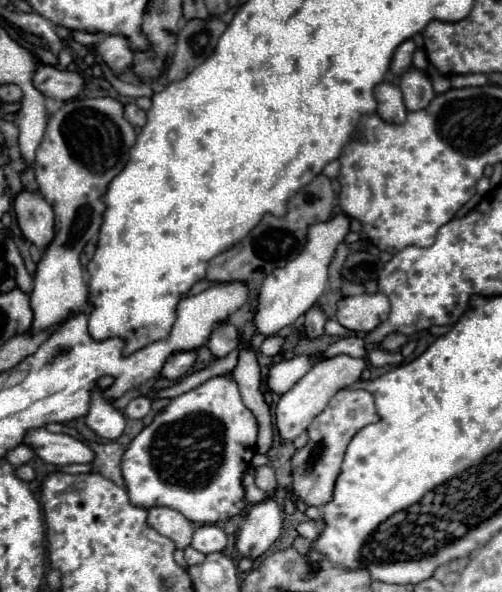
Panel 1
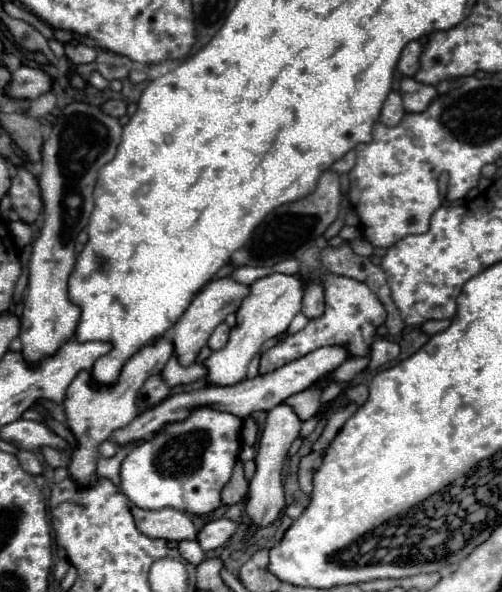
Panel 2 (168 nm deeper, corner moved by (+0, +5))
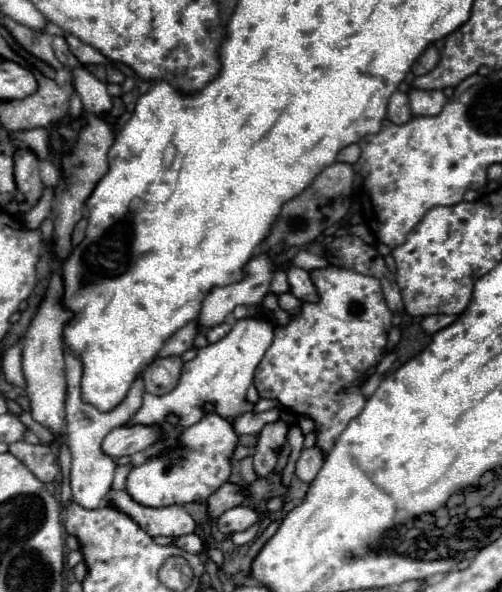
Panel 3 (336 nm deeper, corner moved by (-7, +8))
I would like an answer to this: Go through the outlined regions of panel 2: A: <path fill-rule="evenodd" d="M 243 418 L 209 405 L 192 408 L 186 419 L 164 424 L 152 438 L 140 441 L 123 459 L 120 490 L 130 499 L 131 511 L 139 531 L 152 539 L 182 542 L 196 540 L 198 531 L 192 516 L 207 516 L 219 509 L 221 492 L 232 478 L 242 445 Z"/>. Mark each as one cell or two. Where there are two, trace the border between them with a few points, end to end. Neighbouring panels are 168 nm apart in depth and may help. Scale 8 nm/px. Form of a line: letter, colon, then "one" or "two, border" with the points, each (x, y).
A: two, border (132, 504), (148, 509), (172, 506), (178, 510), (183, 510), (191, 516)

